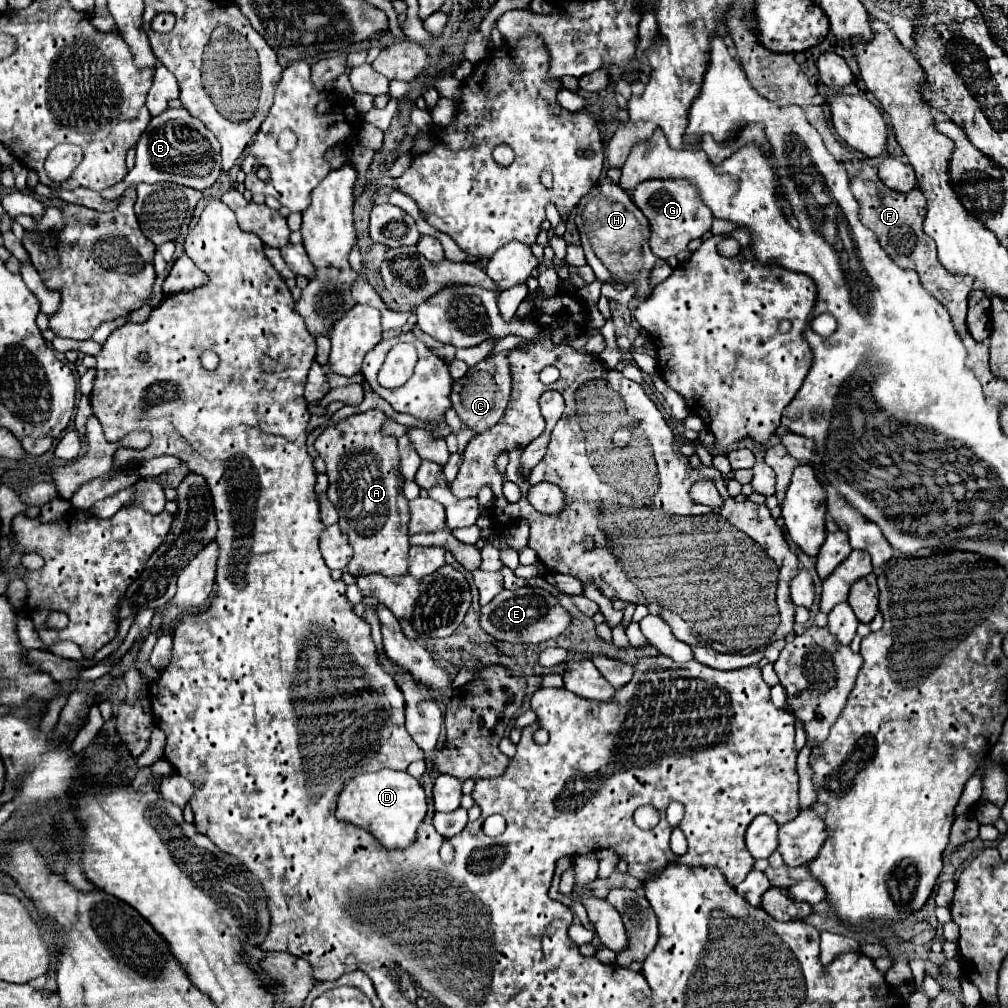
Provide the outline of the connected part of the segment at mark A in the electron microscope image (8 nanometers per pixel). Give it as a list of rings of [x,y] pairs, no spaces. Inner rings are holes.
[[[366,411],[342,419],[330,425],[314,443],[314,449],[326,463],[326,473],[330,479],[328,499],[336,507],[340,519],[340,531],[348,535],[348,543],[354,555],[348,563],[348,573],[370,575],[382,573],[388,577],[406,575],[406,555],[408,543],[408,501],[402,495],[404,479],[398,471],[398,449],[394,437],[382,435],[384,413]]]

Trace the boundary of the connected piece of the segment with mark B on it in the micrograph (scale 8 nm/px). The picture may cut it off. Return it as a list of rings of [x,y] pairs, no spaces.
[[[166,109],[150,119],[146,131],[138,139],[134,169],[118,185],[108,187],[100,194],[108,200],[116,199],[123,195],[124,189],[140,183],[178,183],[202,191],[216,183],[220,171],[220,143],[212,131],[186,109]]]

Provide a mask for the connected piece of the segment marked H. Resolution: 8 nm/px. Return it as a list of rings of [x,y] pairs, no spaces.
[[[602,179],[598,187],[594,187],[582,199],[580,210],[581,213],[576,215],[576,227],[580,233],[586,261],[592,267],[596,279],[632,285],[638,299],[648,299],[654,289],[654,285],[650,283],[650,273],[658,257],[648,245],[650,225],[640,209],[632,203],[630,195],[622,187],[614,185],[610,179]]]

